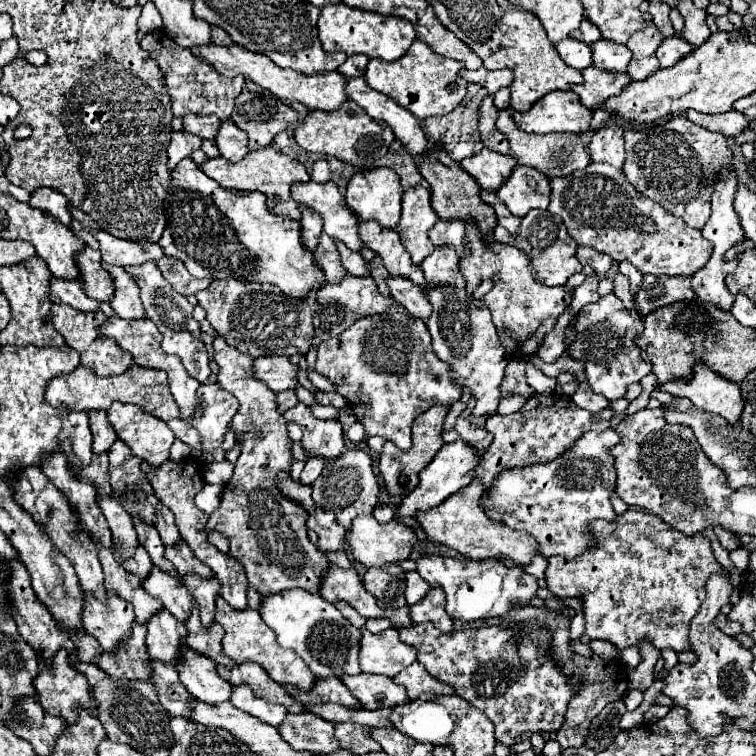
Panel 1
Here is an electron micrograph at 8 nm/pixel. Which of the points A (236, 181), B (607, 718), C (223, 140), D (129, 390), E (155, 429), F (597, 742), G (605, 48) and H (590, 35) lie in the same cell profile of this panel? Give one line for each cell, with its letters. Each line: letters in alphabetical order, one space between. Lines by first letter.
A
B F
C
D
E
G
H

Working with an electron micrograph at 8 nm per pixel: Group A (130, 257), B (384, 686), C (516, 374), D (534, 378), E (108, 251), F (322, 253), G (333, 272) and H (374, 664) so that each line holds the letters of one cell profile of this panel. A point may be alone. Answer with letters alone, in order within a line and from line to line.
A E
B
C
D
F G
H

